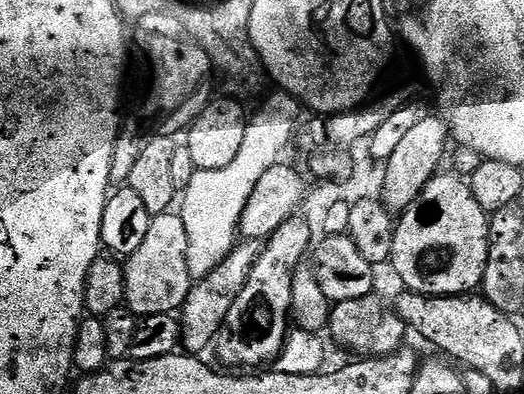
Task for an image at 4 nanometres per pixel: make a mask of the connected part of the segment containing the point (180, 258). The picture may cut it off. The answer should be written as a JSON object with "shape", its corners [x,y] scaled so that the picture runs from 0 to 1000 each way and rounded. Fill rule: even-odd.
{"shape":[[[317,541],[286,553],[281,602],[273,602],[273,622],[244,650],[239,668],[239,769],[263,805],[344,792],[361,749],[365,701],[357,673],[357,581],[349,571],[344,543]]]}

